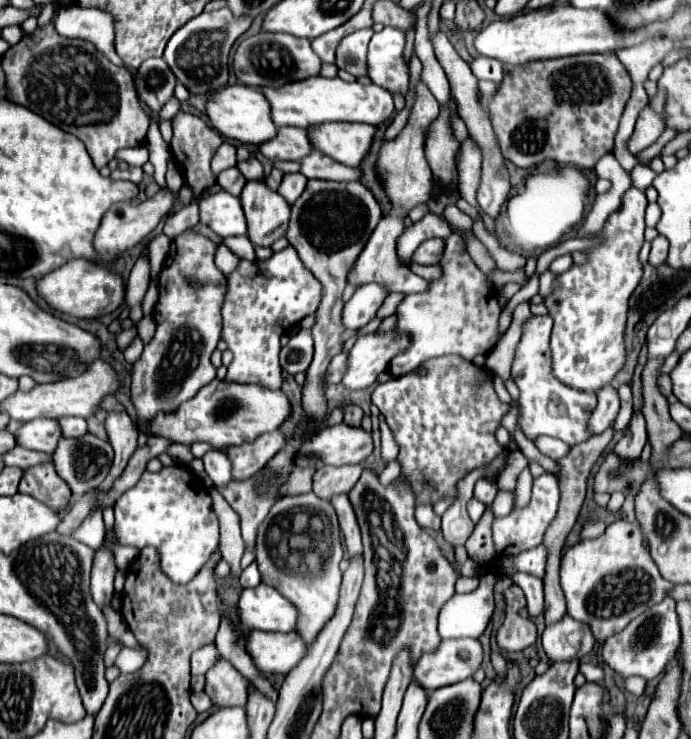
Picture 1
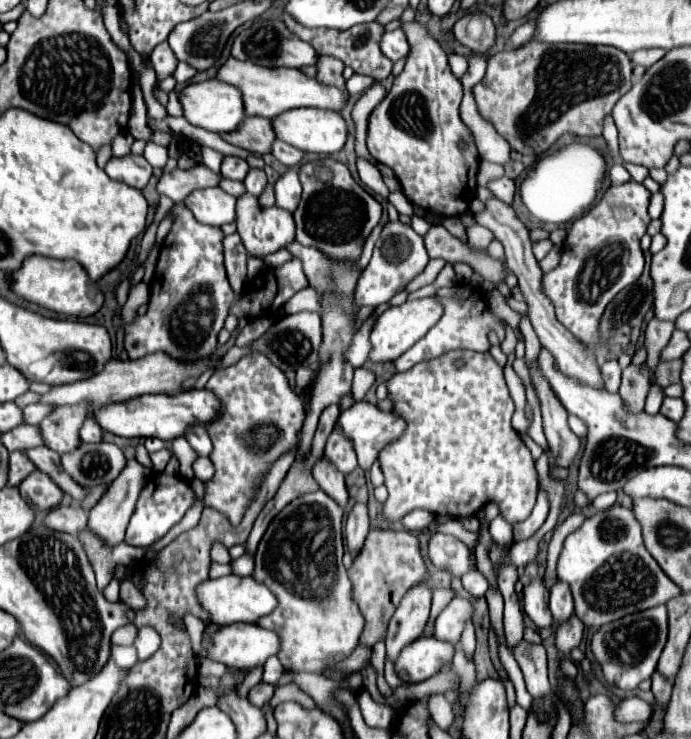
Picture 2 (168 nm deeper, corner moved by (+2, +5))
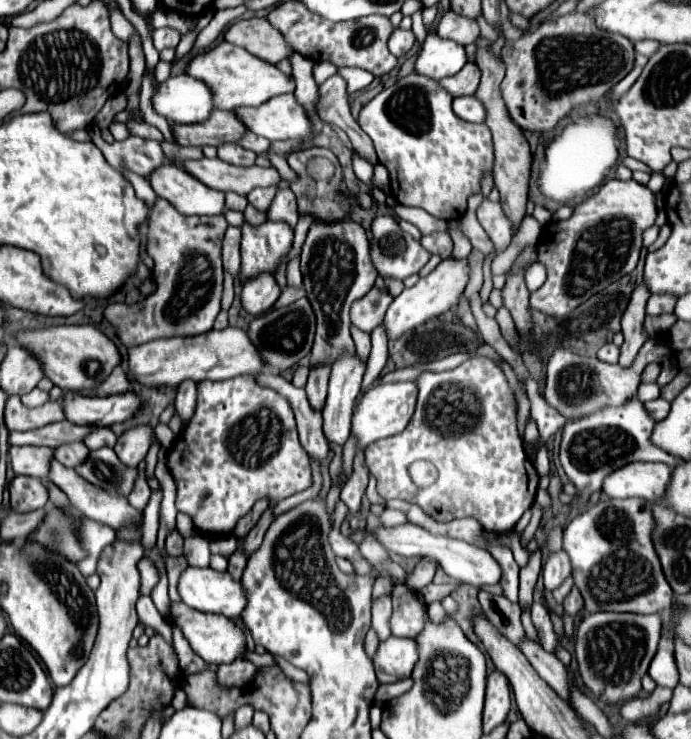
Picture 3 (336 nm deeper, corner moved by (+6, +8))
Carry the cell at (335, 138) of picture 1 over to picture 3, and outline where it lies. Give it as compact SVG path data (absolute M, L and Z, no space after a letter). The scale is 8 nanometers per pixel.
M278 95L260 107L236 109L236 115L244 125L270 141L312 141L314 127L306 109L296 101L294 95Z

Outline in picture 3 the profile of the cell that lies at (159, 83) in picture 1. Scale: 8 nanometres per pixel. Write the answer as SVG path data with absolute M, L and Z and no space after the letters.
M154 29L152 39L154 39L154 47L158 51L164 51L168 47L176 49L176 45L180 43L180 35L174 29Z

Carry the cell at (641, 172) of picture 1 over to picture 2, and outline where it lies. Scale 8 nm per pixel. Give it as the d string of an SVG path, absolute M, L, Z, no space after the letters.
M624 162L624 168L630 172L632 180L636 180L636 182L642 182L642 180L648 176L648 168L644 168L644 166L638 166L638 164Z

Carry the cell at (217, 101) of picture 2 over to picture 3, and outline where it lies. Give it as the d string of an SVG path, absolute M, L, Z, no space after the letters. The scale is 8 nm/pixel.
M190 75L170 77L168 81L160 83L152 103L160 115L184 125L202 123L214 111L214 97L210 87Z

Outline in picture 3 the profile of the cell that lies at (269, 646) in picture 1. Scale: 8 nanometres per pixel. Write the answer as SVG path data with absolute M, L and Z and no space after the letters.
M172 603L172 615L180 623L180 629L182 629L184 637L190 641L194 653L198 653L206 663L222 665L222 663L232 663L238 657L244 657L246 635L232 619L214 615L214 613L202 613L202 611L190 609L184 603Z

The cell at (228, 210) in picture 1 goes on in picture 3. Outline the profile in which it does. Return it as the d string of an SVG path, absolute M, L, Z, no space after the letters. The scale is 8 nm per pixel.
M176 163L158 167L148 181L158 197L168 199L184 215L218 215L226 211L222 191L202 185Z

